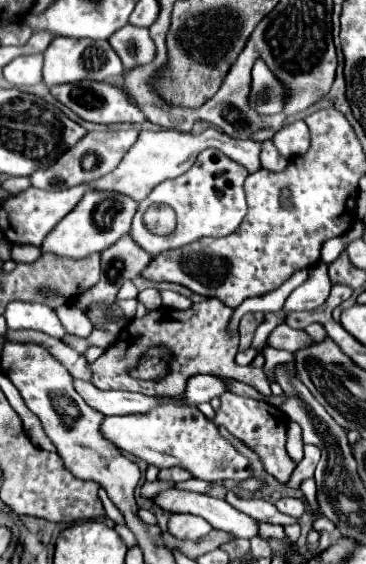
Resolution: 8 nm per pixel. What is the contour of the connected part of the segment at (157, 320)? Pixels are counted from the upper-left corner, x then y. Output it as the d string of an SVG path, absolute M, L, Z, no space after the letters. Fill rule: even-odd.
M205 298L199 304L193 304L189 310L171 310L159 308L147 312L141 320L131 320L123 332L119 332L117 342L103 352L101 358L89 364L93 370L93 384L99 390L127 390L127 392L141 392L155 398L175 398L181 400L185 396L185 384L195 374L213 374L223 378L235 378L237 382L245 382L253 386L261 396L271 396L269 380L265 378L263 370L255 370L251 366L237 366L235 354L239 346L239 336L229 332L229 320L233 310L225 306L217 298ZM155 346L165 346L173 358L169 362L167 376L161 380L137 380L129 374L133 366L137 366L139 358Z

